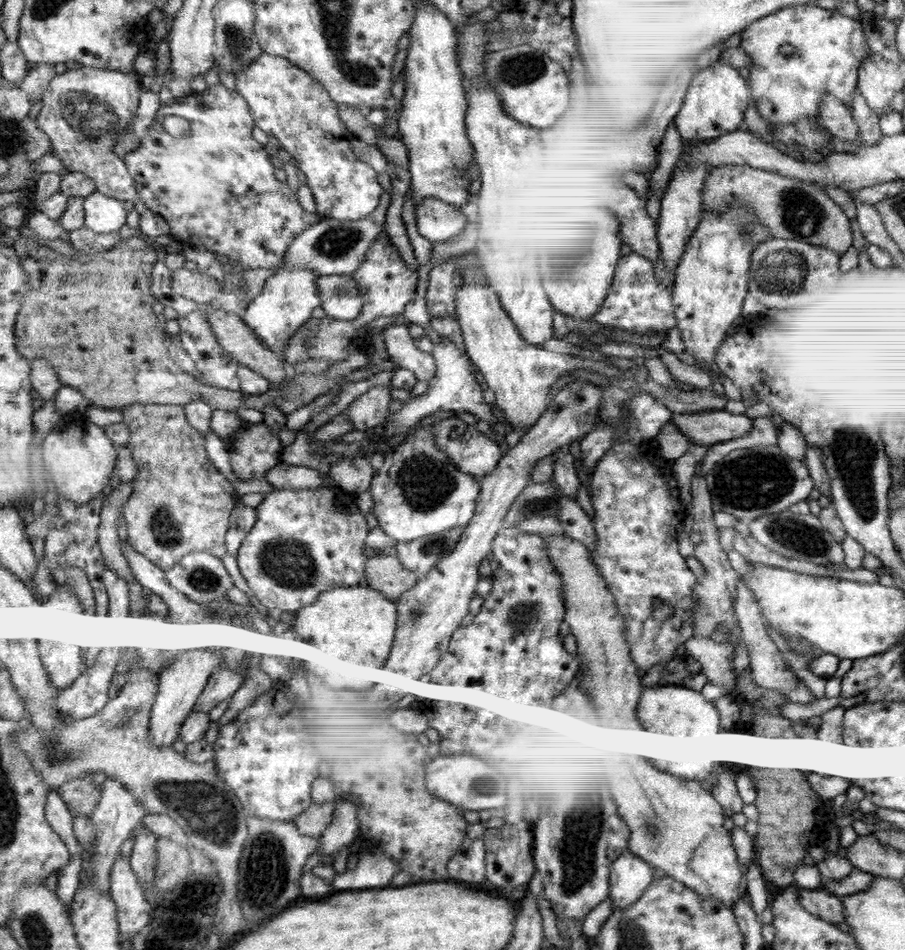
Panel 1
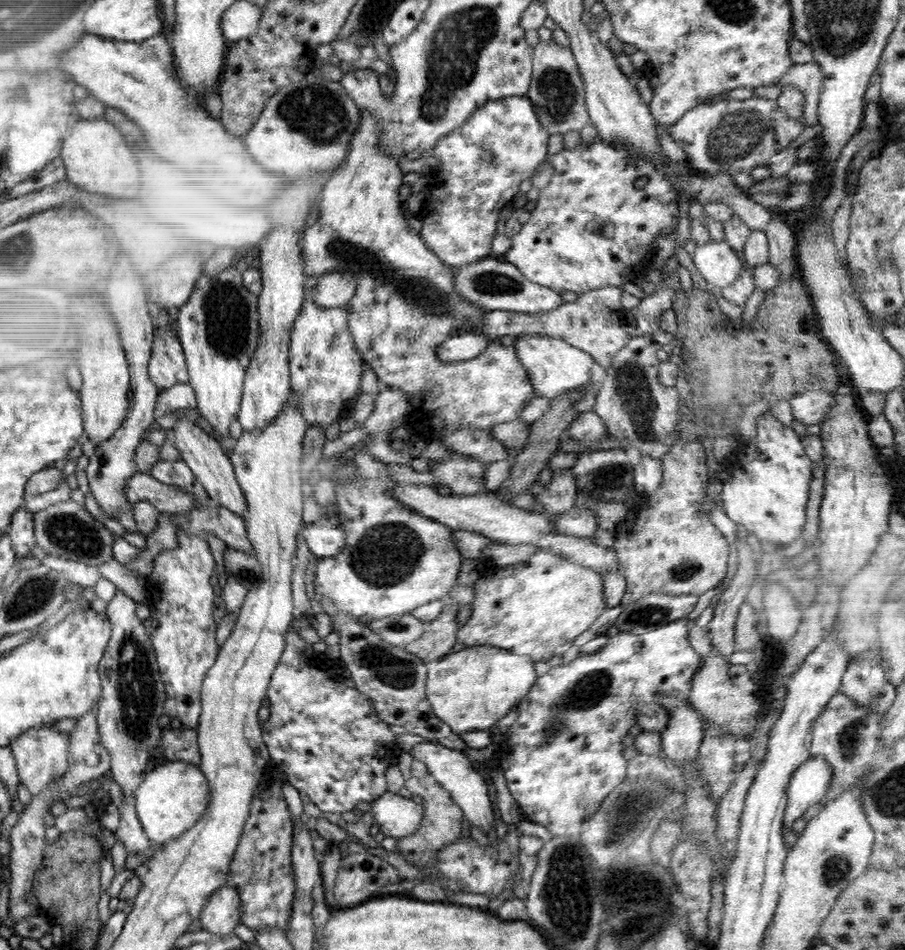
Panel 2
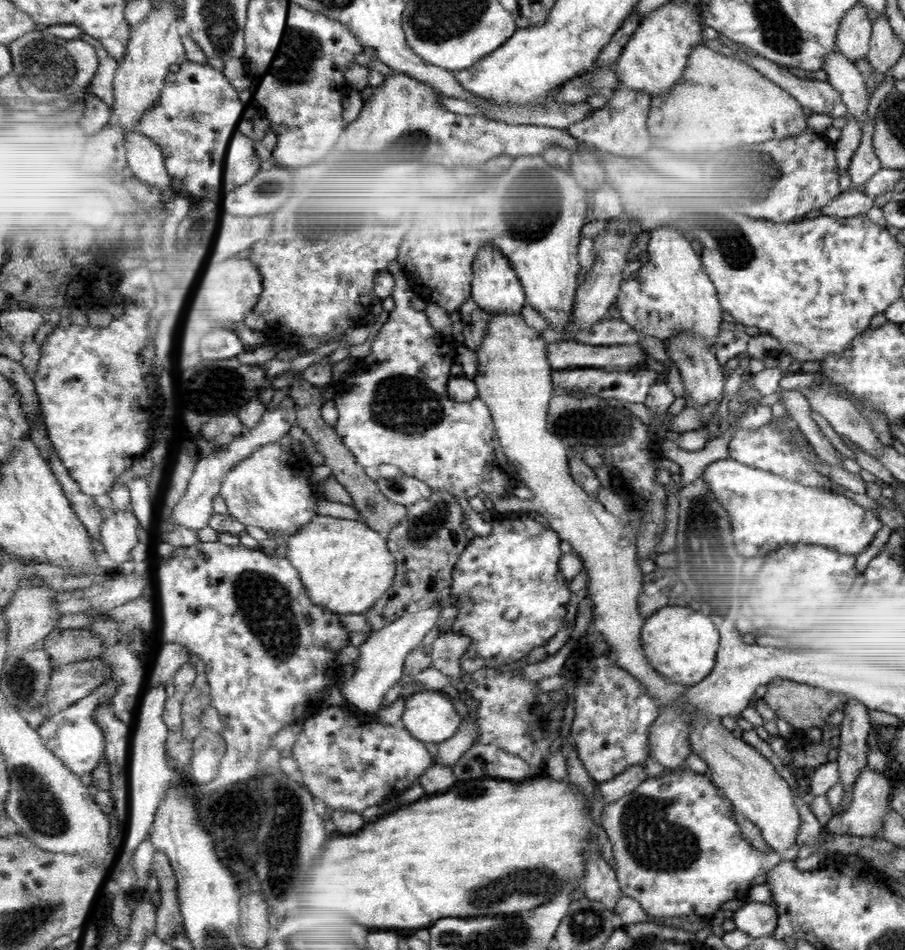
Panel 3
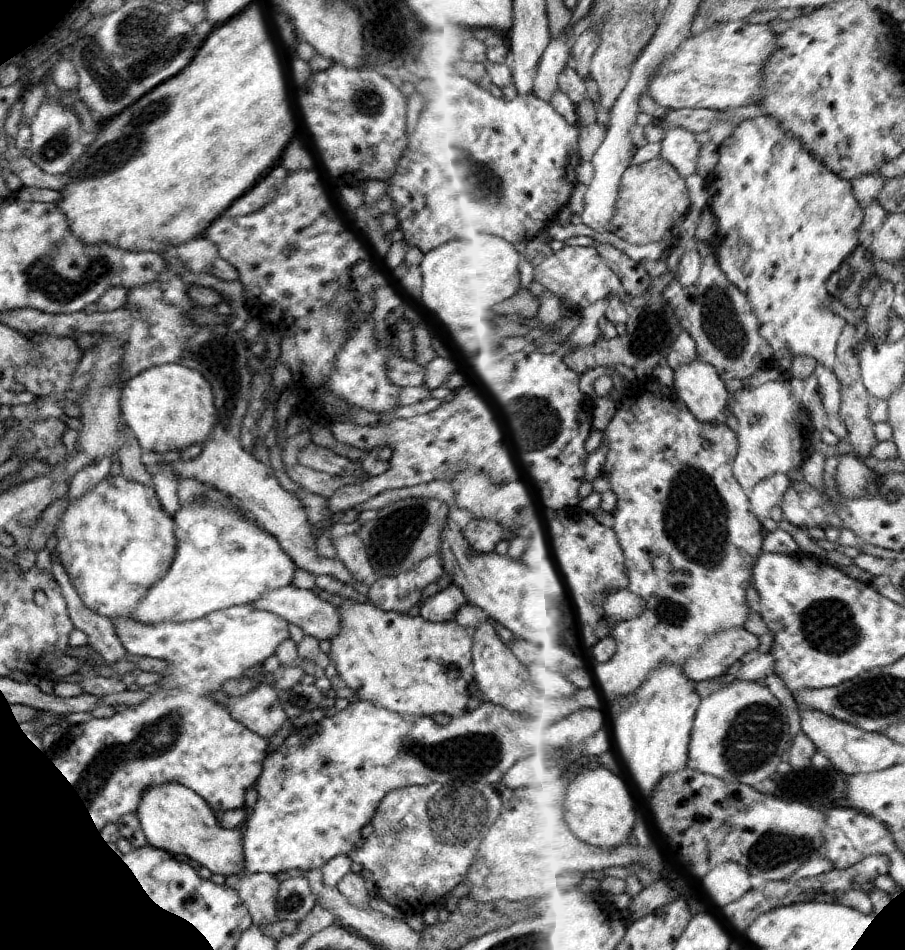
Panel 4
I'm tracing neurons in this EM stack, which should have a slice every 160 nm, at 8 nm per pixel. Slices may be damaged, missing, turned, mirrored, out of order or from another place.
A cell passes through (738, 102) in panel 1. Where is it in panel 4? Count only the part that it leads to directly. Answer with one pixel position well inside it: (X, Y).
(600, 807)

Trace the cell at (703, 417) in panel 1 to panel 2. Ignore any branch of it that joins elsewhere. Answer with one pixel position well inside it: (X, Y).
(146, 488)

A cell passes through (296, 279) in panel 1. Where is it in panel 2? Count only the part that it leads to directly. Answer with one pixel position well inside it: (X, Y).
(554, 366)

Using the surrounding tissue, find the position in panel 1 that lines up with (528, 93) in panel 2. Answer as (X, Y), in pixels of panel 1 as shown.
(264, 53)

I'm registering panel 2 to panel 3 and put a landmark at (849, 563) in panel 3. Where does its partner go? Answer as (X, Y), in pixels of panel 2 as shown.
(7, 742)

